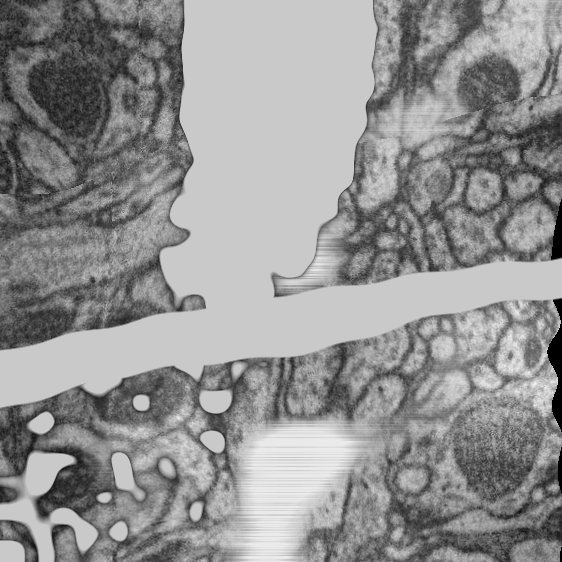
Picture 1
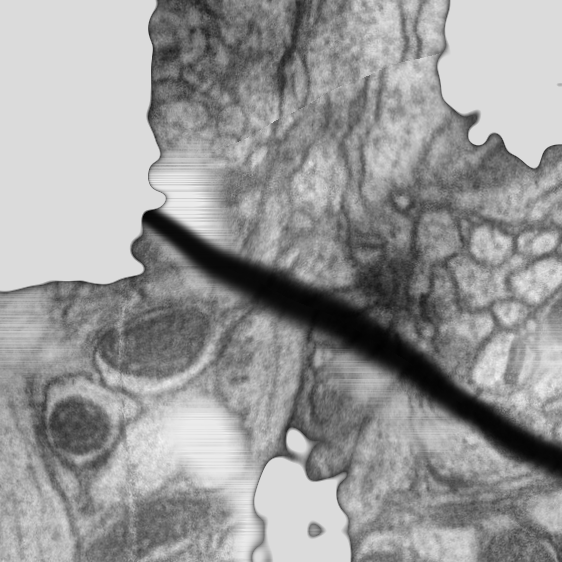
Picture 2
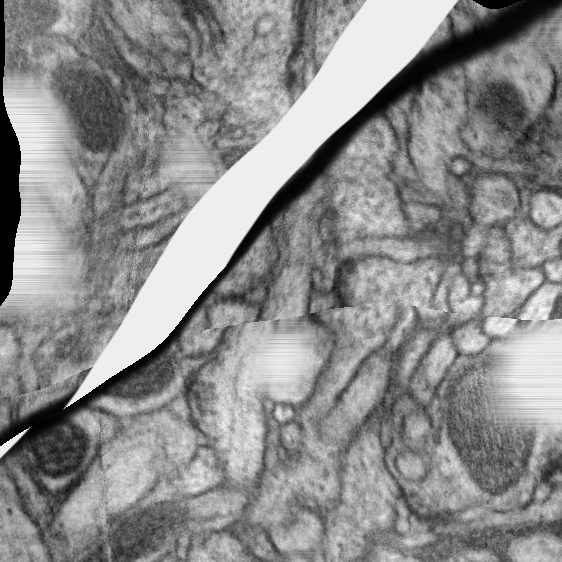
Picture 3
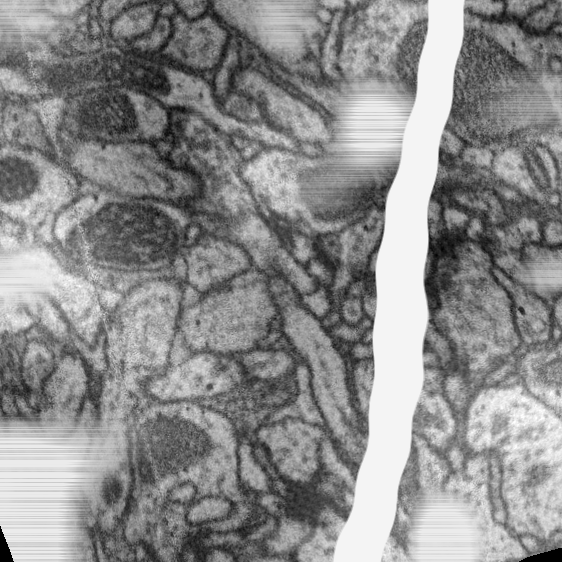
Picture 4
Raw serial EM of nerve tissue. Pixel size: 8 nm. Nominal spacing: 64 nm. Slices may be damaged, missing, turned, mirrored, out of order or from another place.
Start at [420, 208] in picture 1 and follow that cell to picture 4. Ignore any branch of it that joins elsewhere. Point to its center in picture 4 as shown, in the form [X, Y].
[532, 318]

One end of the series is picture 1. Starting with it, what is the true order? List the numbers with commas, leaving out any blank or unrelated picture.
1, 3, 2, 4

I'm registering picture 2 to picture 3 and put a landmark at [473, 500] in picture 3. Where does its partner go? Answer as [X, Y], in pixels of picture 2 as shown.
[498, 465]

